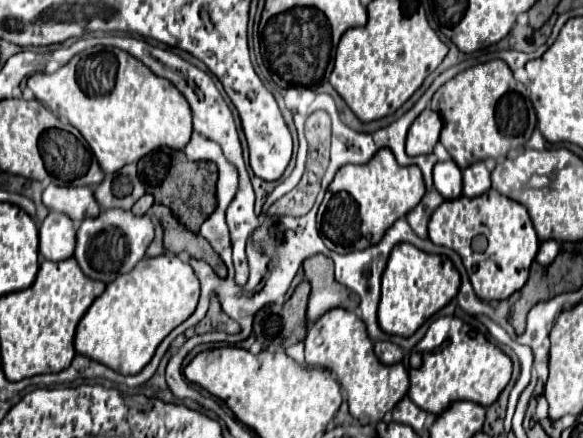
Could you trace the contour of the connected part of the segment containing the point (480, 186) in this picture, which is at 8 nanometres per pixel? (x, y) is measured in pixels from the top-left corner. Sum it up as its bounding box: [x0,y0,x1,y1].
[463,161,491,197]

